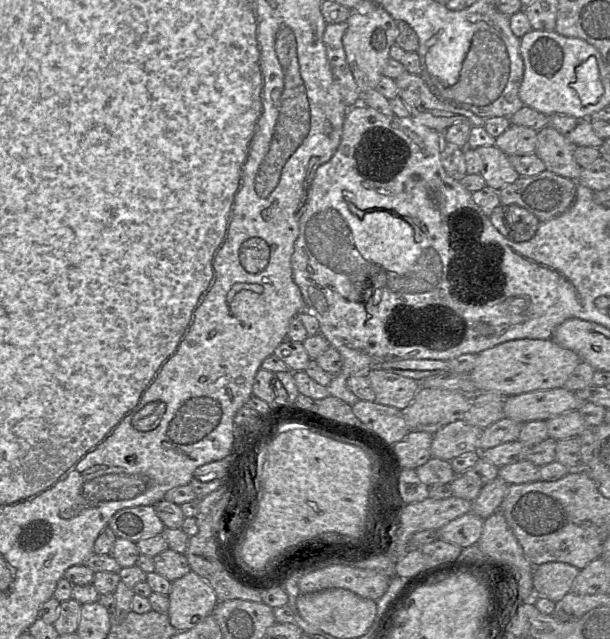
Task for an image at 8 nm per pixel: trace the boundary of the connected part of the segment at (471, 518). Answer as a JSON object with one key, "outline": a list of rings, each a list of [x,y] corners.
{"outline":[[[473,512],[450,521],[439,529],[439,539],[461,548],[477,544],[483,530],[484,519]]]}

